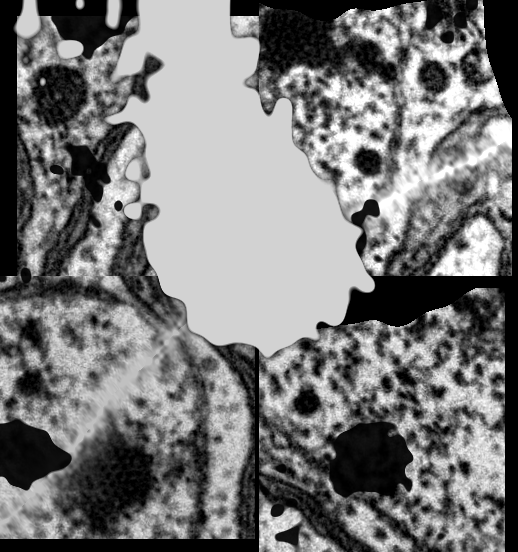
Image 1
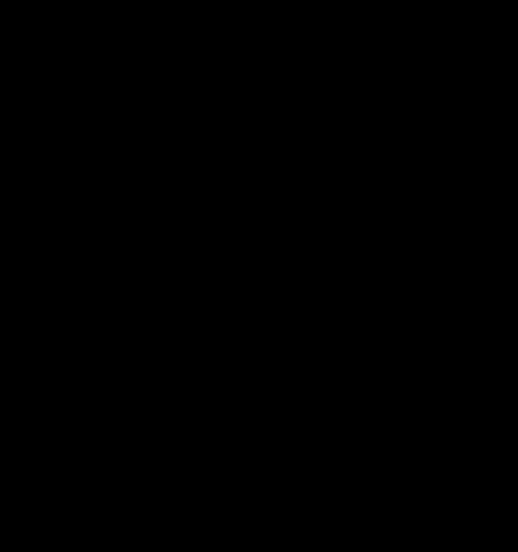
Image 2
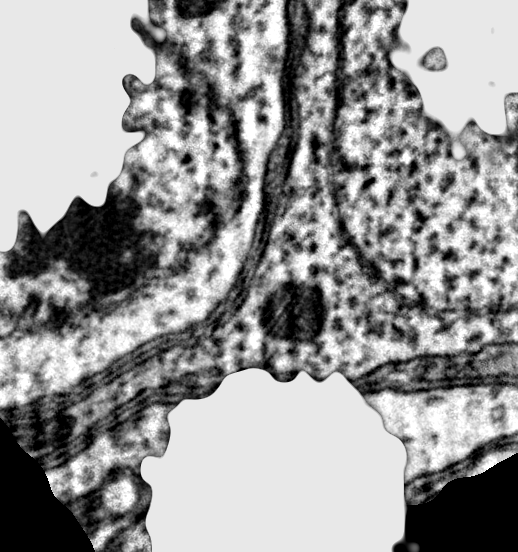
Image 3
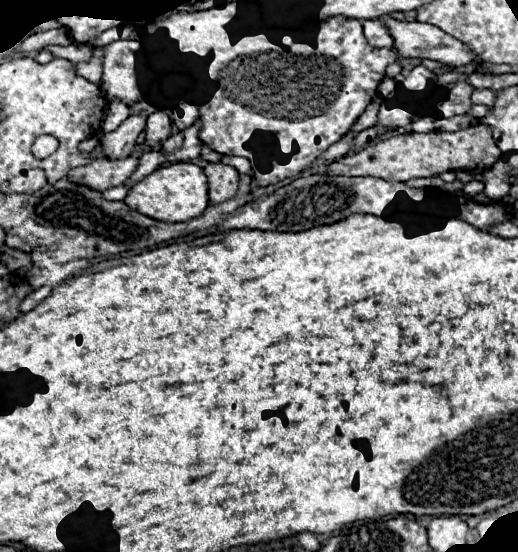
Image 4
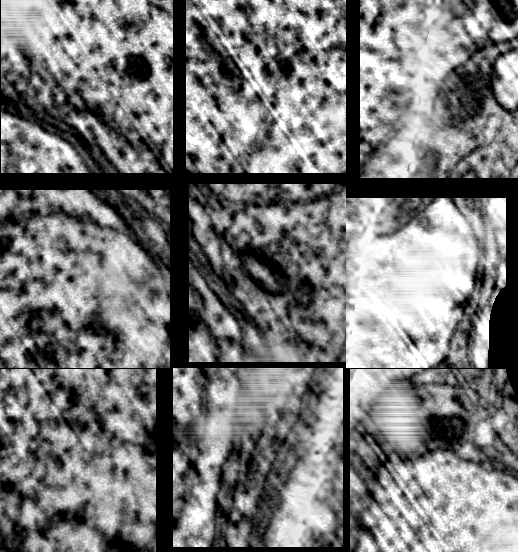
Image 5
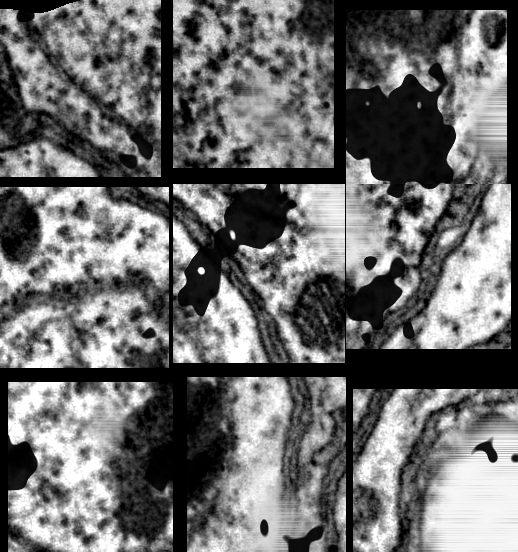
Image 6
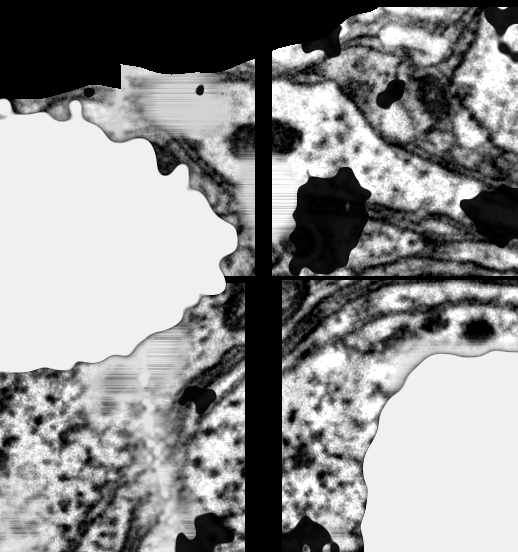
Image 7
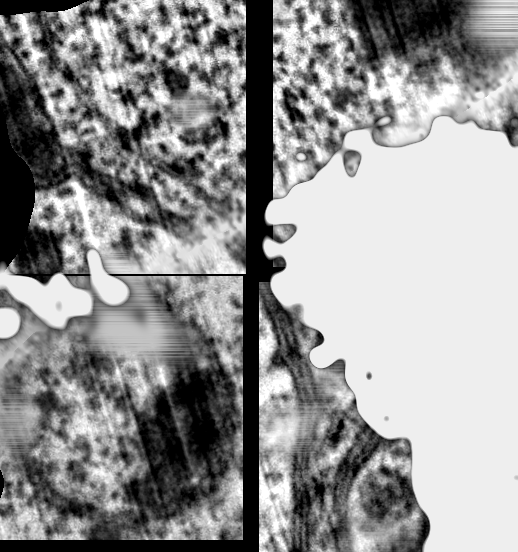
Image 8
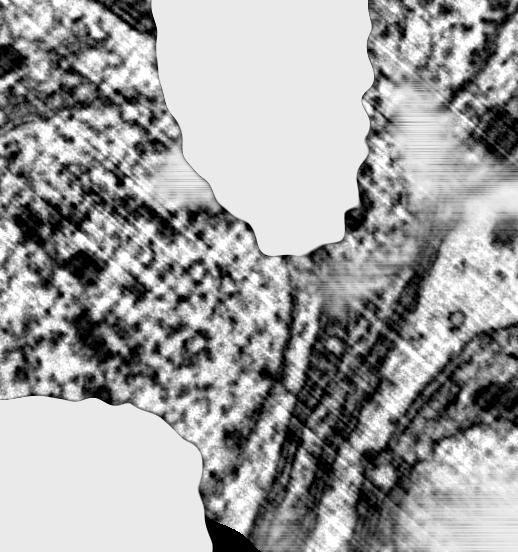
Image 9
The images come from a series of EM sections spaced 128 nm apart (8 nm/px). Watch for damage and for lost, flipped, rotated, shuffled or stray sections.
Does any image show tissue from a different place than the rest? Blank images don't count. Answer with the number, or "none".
4

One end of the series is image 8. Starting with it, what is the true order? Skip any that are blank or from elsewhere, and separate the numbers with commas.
8, 6, 3, 1, 5, 9, 7

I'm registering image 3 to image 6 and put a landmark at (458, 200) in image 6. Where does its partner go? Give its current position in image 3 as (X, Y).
(445, 368)

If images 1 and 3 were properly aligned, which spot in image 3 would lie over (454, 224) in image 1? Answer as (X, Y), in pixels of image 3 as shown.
(497, 382)

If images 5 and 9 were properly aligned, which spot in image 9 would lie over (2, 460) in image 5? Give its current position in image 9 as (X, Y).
(90, 354)

